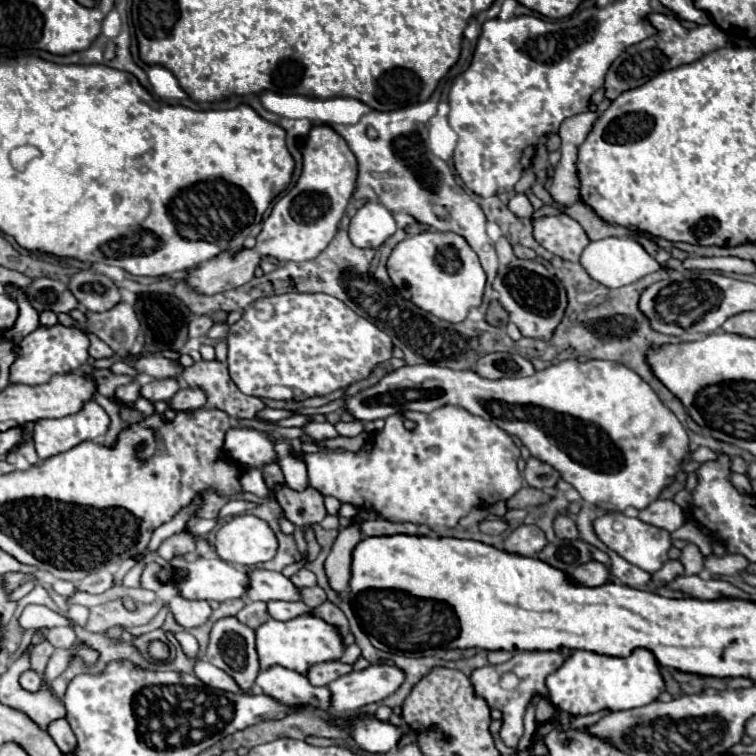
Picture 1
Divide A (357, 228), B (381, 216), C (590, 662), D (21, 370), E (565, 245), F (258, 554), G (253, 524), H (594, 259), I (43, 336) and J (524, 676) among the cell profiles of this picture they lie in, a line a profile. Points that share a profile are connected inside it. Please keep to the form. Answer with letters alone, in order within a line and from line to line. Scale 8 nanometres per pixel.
A B
C
D I
E
F G
H
J

